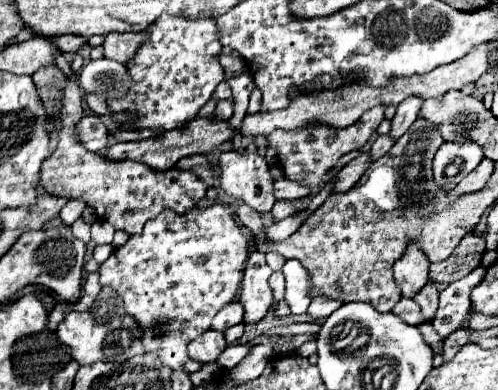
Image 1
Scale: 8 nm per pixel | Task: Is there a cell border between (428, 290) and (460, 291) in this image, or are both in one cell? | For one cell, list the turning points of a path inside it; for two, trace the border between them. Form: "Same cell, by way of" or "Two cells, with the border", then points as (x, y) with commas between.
Two cells, with the border (430, 322), (432, 321), (432, 318), (434, 318), (434, 314), (436, 313), (436, 310), (439, 306), (439, 292)

